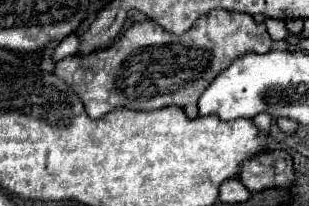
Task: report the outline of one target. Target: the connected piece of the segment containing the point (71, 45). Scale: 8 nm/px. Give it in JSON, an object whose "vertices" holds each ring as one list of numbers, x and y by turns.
{"vertices":[[72,34,72,36,68,36,68,38,64,38,64,40,60,42,60,46,58,46,56,52,54,52,54,60,60,62,64,56,76,54,78,50,80,50,80,36]]}

